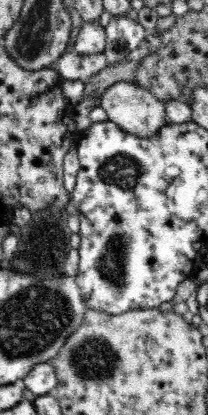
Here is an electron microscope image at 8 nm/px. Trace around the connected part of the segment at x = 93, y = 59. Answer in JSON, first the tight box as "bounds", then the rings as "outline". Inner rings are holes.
{"bounds":[51,51,107,86],"outline":[[[72,51],[61,55],[51,66],[62,80],[72,79],[77,81],[79,79],[87,86],[91,75],[97,75],[107,65],[107,56],[104,53],[79,55]]]}

